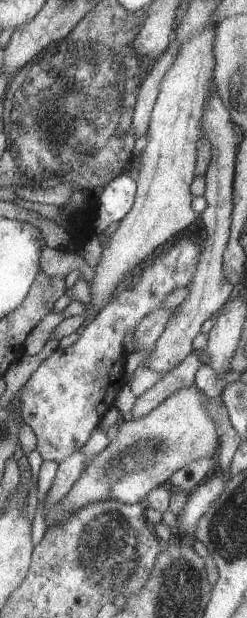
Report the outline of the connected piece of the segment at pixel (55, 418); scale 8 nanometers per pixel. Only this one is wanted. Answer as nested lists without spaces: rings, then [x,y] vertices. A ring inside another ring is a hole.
[[[191,236],[178,238],[171,248],[145,266],[131,290],[121,292],[119,298],[98,312],[76,343],[65,349],[57,348],[24,382],[19,390],[21,416],[35,431],[39,442],[37,451],[43,459],[60,464],[89,442],[93,430],[101,424],[103,416],[114,406],[119,392],[128,383],[125,380],[127,334],[134,336],[143,318],[161,308],[171,292],[193,282],[201,254],[199,240]]]

